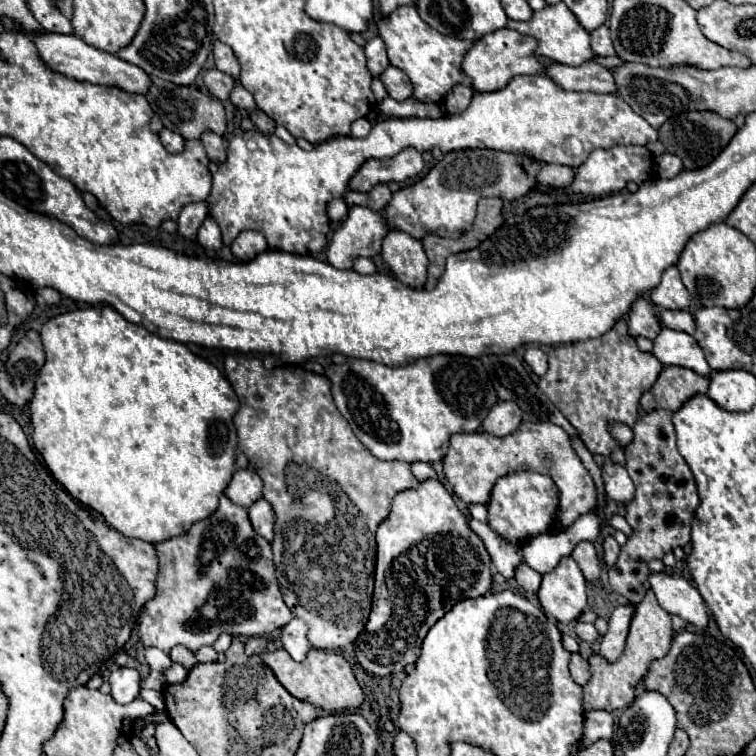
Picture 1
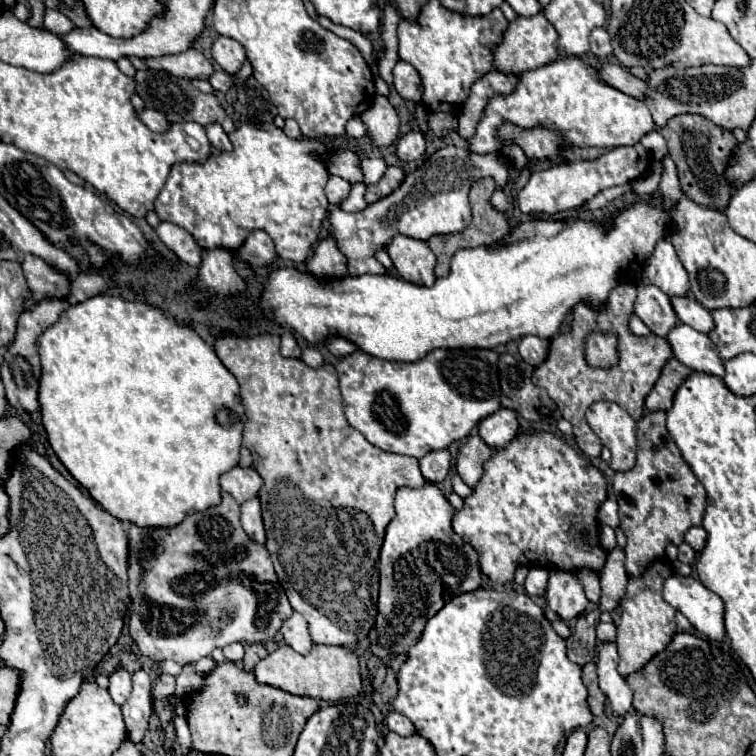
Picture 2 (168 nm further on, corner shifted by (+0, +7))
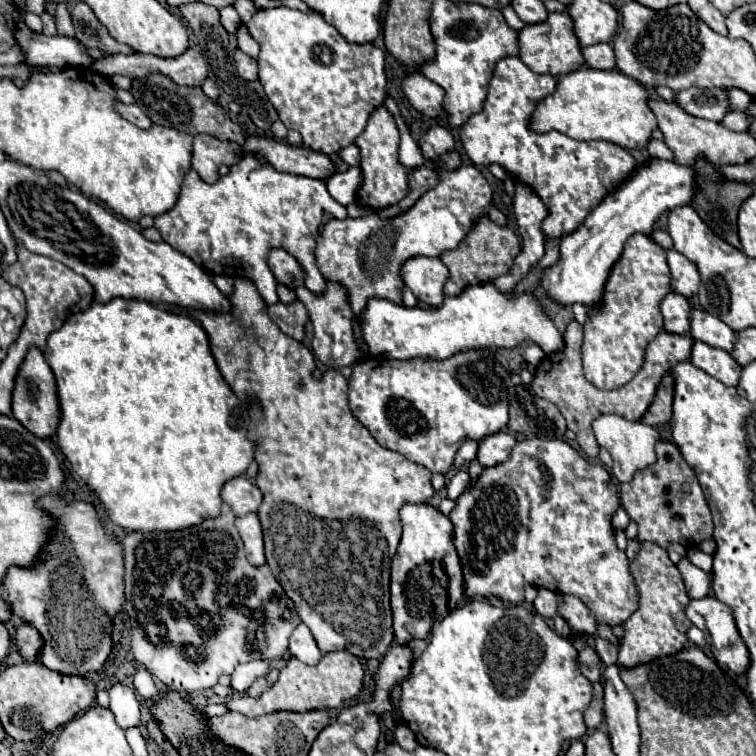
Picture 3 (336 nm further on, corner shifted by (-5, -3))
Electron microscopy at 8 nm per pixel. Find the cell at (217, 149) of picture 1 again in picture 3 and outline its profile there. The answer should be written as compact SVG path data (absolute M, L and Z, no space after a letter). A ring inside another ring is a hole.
M198 134L192 148L192 168L202 176L204 182L214 184L218 180L218 168L222 164L232 166L240 160L240 148L232 142L222 142L208 134Z

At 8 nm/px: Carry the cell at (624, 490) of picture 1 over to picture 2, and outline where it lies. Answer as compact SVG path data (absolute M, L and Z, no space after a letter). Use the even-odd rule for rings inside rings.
M595 402L587 410L591 430L611 450L611 468L615 472L631 470L637 454L636 421L615 402Z

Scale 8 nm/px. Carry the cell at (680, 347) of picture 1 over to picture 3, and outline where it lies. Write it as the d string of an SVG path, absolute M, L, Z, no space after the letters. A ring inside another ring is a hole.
M694 342L690 362L726 386L736 386L742 374L742 366L732 358L730 352L712 348L704 342Z

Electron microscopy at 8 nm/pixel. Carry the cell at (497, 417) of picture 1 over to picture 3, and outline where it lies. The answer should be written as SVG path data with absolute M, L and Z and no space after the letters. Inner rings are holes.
M506 432L490 434L490 436L486 436L486 438L480 442L478 462L480 462L484 468L502 464L502 462L510 456L510 450L514 448L514 444L516 444L514 436L510 436L510 434L506 434Z

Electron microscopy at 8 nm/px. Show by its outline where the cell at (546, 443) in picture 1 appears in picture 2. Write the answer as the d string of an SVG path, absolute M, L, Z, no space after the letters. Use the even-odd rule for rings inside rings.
M471 434L467 438L467 442L459 448L457 458L455 458L457 460L455 470L469 488L477 486L477 482L481 480L481 474L483 474L483 464L495 452L499 452L499 450L493 450L489 444L485 444L479 434Z

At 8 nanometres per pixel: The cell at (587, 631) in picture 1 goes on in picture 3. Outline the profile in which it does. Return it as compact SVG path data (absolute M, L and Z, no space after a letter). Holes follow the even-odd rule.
M586 646L584 650L580 650L578 668L590 682L598 682L600 680L600 658L598 658L594 648Z

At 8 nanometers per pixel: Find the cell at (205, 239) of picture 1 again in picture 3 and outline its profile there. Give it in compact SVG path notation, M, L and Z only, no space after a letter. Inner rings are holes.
M238 280L234 282L234 294L230 296L232 302L232 312L228 314L206 314L206 312L196 312L196 310L186 310L186 308L174 308L176 312L186 312L192 318L196 318L202 328L208 332L210 338L210 346L212 346L212 354L218 362L218 368L222 372L222 376L226 378L226 382L230 384L230 388L236 392L238 398L246 400L256 396L260 402L260 408L252 410L252 426L250 426L250 440L254 440L258 444L256 450L256 462L260 466L258 476L256 476L256 486L260 488L264 500L258 508L258 518L262 522L262 530L264 530L264 544L266 544L266 564L268 568L274 572L274 578L282 584L282 588L286 590L288 598L296 604L296 612L300 616L300 620L310 628L318 648L322 652L332 652L332 650L348 650L358 658L366 658L366 660L380 660L386 650L390 648L392 640L394 640L394 628L392 628L392 610L390 610L390 562L392 556L396 554L398 542L400 542L400 516L398 510L410 502L410 504L424 504L434 496L434 488L430 484L430 470L426 470L420 464L414 464L410 460L406 460L402 454L392 452L388 448L382 448L372 436L370 432L358 422L358 418L350 412L350 404L348 404L348 380L336 372L336 370L326 370L324 376L320 380L312 378L312 370L316 368L312 352L302 344L296 342L294 338L286 336L284 332L280 332L280 328L270 320L268 316L268 308L264 304L264 300L260 298L254 282L250 280Z

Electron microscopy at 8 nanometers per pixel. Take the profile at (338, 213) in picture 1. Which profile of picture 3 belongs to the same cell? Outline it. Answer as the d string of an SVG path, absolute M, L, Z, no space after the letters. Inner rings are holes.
M348 168L344 172L336 172L326 180L326 188L330 196L340 202L342 206L348 206L356 200L356 190L362 182L362 174L358 168Z

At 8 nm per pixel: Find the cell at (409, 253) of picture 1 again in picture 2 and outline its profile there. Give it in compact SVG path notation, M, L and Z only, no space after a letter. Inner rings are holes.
M397 234L387 246L387 254L403 280L419 286L433 286L435 254L429 250L427 242Z

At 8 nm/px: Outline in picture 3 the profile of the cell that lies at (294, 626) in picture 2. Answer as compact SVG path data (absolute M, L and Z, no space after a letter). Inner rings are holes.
M298 624L298 628L294 630L290 638L290 654L302 660L304 664L318 664L318 660L322 658L322 652L318 650L316 640L312 638L306 624Z

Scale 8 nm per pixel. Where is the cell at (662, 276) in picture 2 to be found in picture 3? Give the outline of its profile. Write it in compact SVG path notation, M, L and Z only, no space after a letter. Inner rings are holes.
M674 248L666 250L666 256L668 256L674 292L678 292L686 298L692 298L698 292L698 286L700 286L700 274L698 274L696 266L686 256L676 252Z

